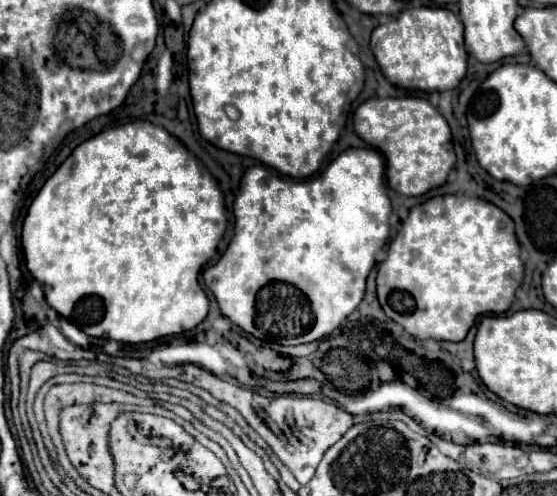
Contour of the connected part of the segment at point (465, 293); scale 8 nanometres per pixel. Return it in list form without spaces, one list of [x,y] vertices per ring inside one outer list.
[[[442,195],[442,197],[432,197],[426,203],[420,203],[416,207],[410,209],[408,219],[402,223],[402,229],[398,231],[398,235],[390,241],[388,247],[388,257],[378,265],[378,275],[376,275],[376,293],[378,293],[378,301],[384,309],[384,313],[400,323],[410,335],[418,337],[418,339],[436,339],[436,341],[462,341],[466,337],[466,333],[470,331],[470,327],[474,325],[476,317],[484,315],[484,313],[504,313],[512,299],[516,289],[520,287],[524,277],[524,265],[520,261],[520,247],[514,235],[514,221],[496,205],[480,199],[480,197],[466,197],[466,195]]]

